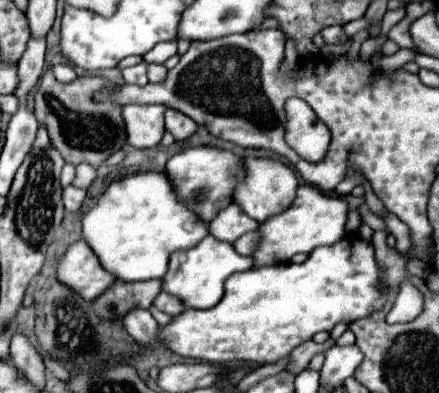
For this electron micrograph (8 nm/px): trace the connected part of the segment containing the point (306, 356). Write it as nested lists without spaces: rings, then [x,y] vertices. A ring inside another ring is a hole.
[[[331,339],[325,341],[325,343],[321,343],[321,345],[313,343],[313,341],[305,341],[305,343],[301,343],[299,347],[295,347],[295,349],[291,351],[291,363],[287,365],[287,371],[291,371],[291,373],[297,375],[299,371],[305,369],[305,365],[309,365],[311,357],[313,357],[317,351],[327,351],[331,345],[333,345]]]

